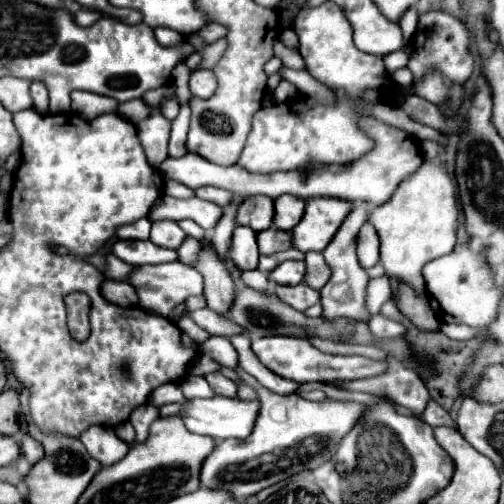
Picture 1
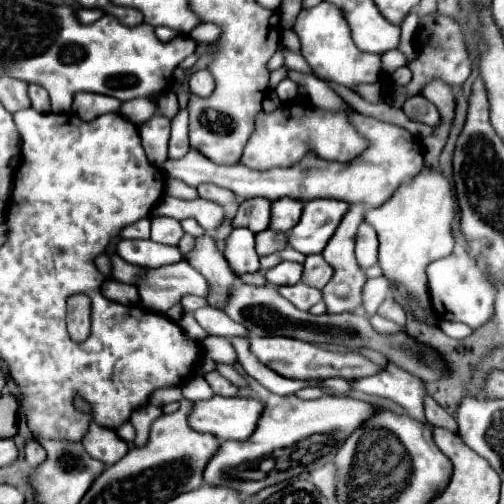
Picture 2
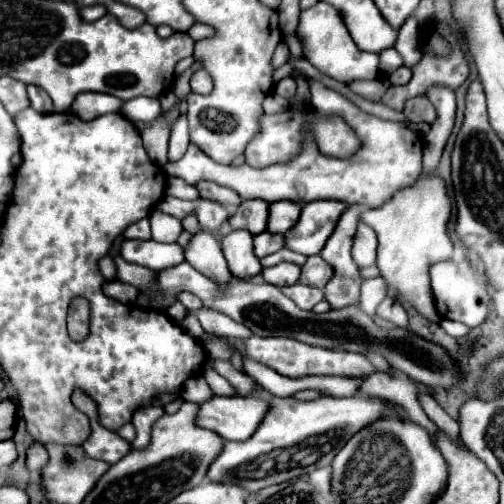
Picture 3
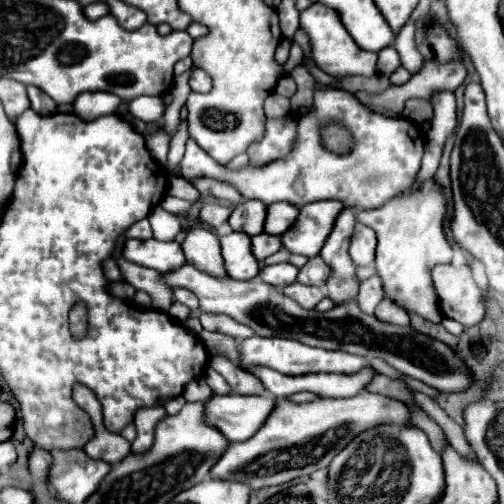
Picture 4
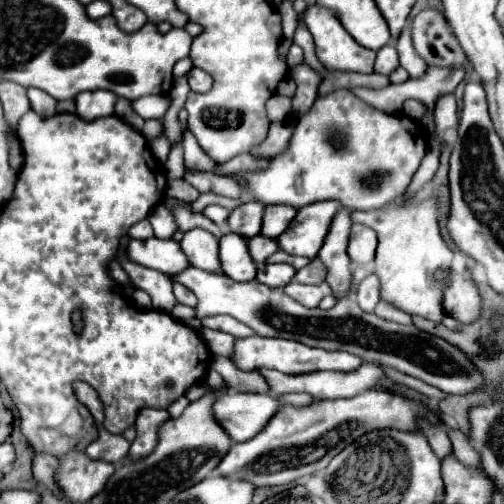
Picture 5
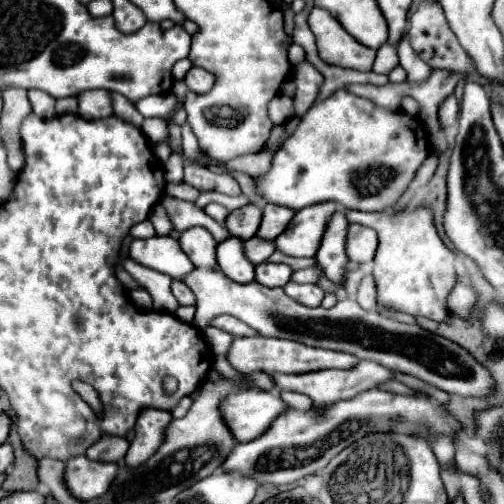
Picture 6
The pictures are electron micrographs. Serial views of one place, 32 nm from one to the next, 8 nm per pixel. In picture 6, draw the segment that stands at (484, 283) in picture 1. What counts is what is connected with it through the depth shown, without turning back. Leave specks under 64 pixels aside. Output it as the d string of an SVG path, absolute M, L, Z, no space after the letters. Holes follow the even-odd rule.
M456 284L454 290L448 296L448 308L450 308L450 312L456 312L458 316L464 316L464 318L470 316L474 304L476 304L476 294L466 284Z

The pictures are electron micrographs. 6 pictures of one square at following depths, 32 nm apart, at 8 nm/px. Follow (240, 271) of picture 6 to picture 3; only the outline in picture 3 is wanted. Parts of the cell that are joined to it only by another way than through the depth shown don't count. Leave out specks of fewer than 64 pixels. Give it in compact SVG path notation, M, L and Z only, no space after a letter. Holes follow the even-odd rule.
M234 230L222 238L222 252L228 262L228 270L234 278L254 278L260 274L262 266L252 252L252 234L244 230Z

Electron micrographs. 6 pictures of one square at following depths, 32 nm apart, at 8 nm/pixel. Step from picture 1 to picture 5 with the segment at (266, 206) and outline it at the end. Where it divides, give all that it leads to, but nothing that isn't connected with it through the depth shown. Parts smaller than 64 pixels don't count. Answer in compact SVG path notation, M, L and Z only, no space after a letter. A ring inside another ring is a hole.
M246 202L246 204L238 206L228 216L230 232L240 234L244 238L252 238L252 236L256 236L260 232L262 216L264 216L264 206L262 204L258 204L258 202Z

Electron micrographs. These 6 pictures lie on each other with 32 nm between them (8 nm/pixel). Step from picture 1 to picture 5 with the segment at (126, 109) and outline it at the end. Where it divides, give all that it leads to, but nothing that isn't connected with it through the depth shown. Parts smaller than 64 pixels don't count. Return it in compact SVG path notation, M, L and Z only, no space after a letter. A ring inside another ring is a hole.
M144 96L140 100L134 100L132 108L144 120L150 120L150 118L158 118L158 112L168 112L170 104L172 104L170 96Z

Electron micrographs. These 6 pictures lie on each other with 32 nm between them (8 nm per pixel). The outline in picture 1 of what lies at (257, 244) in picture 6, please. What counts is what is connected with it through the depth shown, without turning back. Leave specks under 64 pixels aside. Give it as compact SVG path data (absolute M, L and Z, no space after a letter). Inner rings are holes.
M268 228L264 232L258 232L258 252L260 254L272 254L272 252L280 252L284 248L290 248L290 236L288 232L280 232L274 228Z

